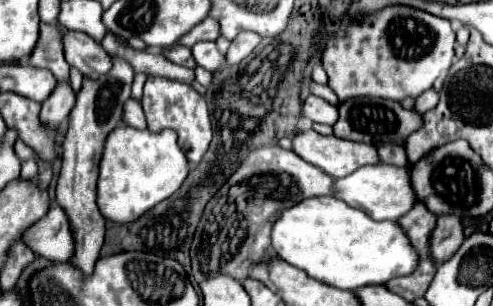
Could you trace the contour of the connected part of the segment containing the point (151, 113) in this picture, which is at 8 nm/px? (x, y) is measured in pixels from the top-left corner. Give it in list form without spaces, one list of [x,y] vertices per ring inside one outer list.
[[[147,78],[141,106],[147,118],[147,128],[151,132],[159,130],[175,130],[179,134],[179,146],[183,154],[187,156],[191,166],[197,166],[203,158],[203,154],[209,148],[213,130],[211,130],[211,116],[205,98],[191,86],[181,82],[169,82],[167,78]]]

